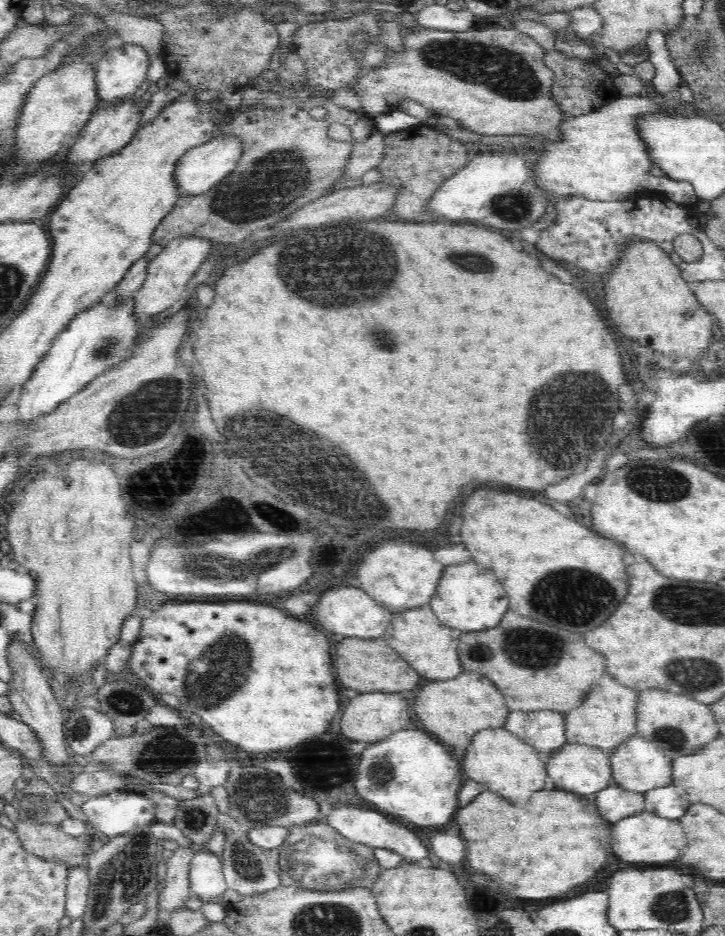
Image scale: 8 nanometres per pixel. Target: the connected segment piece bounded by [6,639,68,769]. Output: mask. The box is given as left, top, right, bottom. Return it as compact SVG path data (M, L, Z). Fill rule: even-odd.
M14 639L6 649L6 660L9 661L10 668L13 669L13 677L8 681L8 693L6 696L12 703L13 712L21 716L21 721L26 723L36 737L40 739L44 747L44 758L63 768L66 766L68 754L66 753L66 742L64 736L64 718L62 709L56 701L53 689L49 686L48 675L40 667L38 659L32 656L32 652L22 643L20 639Z

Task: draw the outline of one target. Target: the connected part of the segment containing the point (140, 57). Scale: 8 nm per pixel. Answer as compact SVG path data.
M119 44L118 48L112 48L95 65L97 108L104 106L104 104L120 104L120 100L124 100L126 96L134 94L144 84L150 64L150 57L146 55L144 47Z

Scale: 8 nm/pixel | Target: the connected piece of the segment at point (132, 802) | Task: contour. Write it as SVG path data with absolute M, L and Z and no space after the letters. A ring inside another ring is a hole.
M112 790L89 797L80 810L90 830L100 830L106 836L118 836L136 826L152 824L156 807L142 793Z

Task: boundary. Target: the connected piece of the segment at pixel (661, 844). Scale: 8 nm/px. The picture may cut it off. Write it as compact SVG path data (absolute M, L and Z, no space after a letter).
M646 810L627 816L626 820L616 822L612 828L612 842L616 844L614 854L626 862L670 862L676 860L682 846L686 846L684 830L676 819L666 819Z

